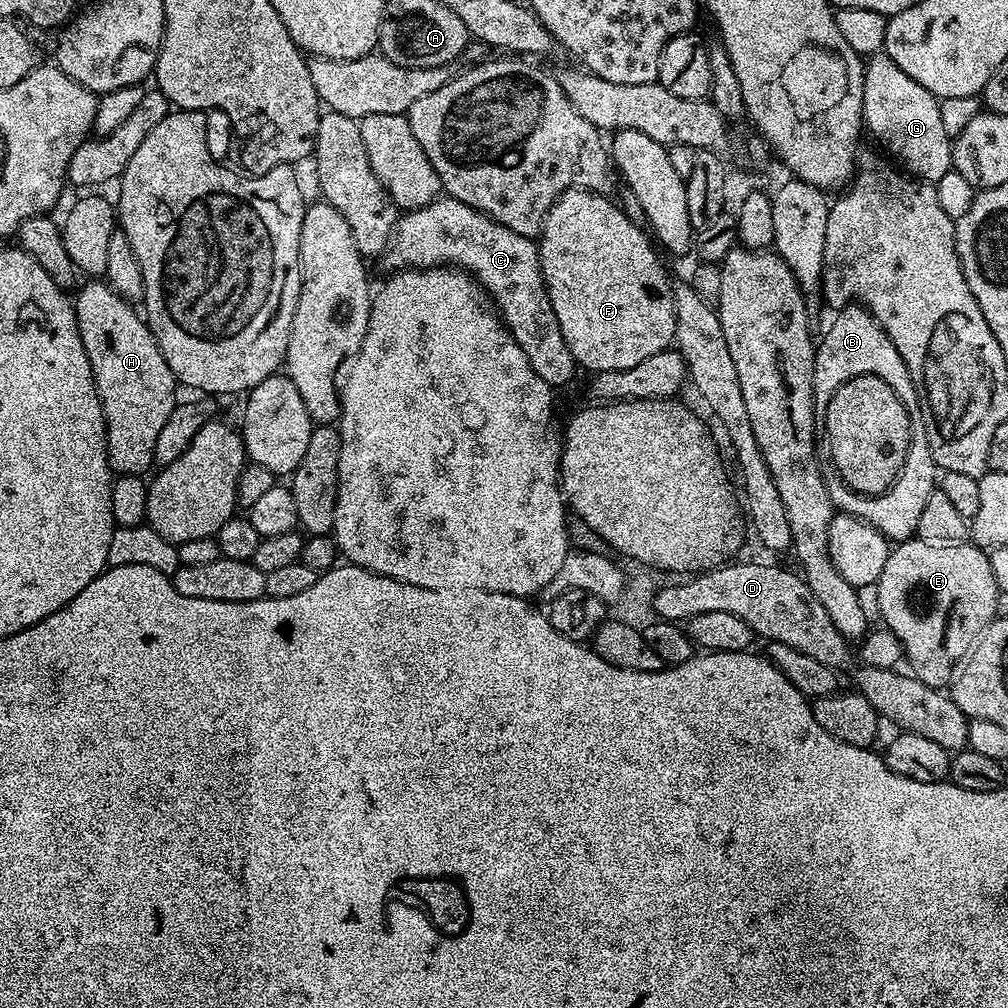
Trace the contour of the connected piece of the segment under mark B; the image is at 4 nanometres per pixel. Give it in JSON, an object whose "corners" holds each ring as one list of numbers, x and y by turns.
{"corners":[[852,306,841,311,840,316,828,328,824,337,819,337,812,357,812,413,814,414,814,426,818,430,824,430,826,426,827,404,833,398,840,384,846,383,852,376,864,373,875,373,882,379,884,372,900,372,900,392,897,398,906,408,909,415,911,434,909,438,908,453,905,456,904,468,888,491,865,498,862,495,852,494,848,497,840,493,842,481,835,471,824,472,824,486,828,491,828,497,833,509,841,513,854,516,856,519,876,529,885,540,889,542,903,542,916,536,918,518,922,515,922,509,926,506,926,498,937,491,938,469,930,442,926,438,924,419,920,409,920,399,916,393,914,382,910,378,910,370,906,370,906,362,902,362,902,354,894,350,894,342,880,328,880,324,860,306]]}

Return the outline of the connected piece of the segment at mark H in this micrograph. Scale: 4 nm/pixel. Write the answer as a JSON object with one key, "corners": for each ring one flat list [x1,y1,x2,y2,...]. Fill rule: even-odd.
{"corners":[[88,282,82,288,79,289,80,294,74,298,76,321,82,346,86,346,86,358,90,358,96,393,104,411,104,426,108,429,108,466,113,473,122,476,144,476,156,459,158,434,162,434,166,418,170,418,170,414,176,409,178,381,162,350,156,345,156,339,152,337,145,317,131,303,125,302,104,282]]}

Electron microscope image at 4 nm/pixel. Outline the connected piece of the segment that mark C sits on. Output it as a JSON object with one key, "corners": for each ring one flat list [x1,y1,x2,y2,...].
{"corners":[[440,194,423,206,405,211,396,220,387,256,394,266,393,269,396,270,436,270,441,266,455,266,457,269,465,268,466,271,473,272,480,279,481,286,492,295,497,308,495,311,503,327,513,342,526,354,538,378,552,385,553,389,560,390,560,387,570,383,572,375,578,372,577,362,566,346,566,338,562,338,562,330,550,306,548,291,540,273,540,254,537,245,529,237,493,218,487,211,473,207,462,200,455,200,453,196]]}

